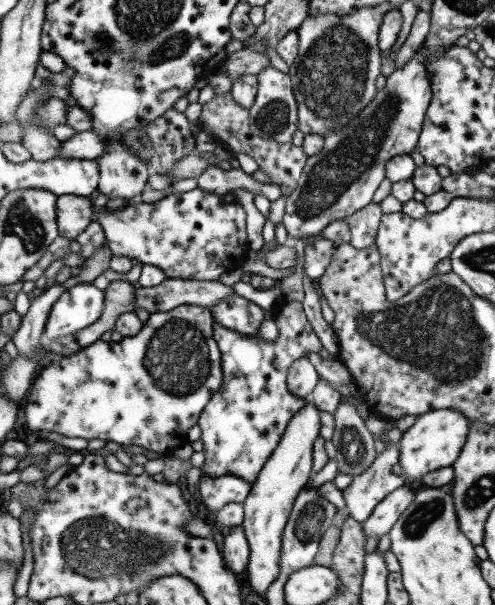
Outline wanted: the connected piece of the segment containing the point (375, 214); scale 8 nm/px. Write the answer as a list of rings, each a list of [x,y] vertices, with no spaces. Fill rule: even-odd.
[[[368,202],[364,208],[345,219],[348,226],[345,241],[356,250],[368,248],[375,241],[381,216],[382,212],[378,203]]]

